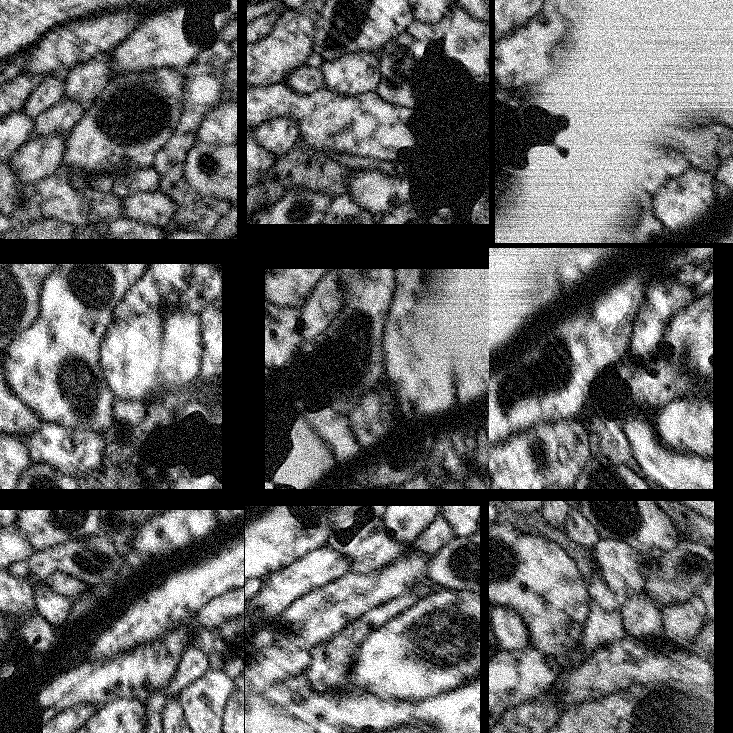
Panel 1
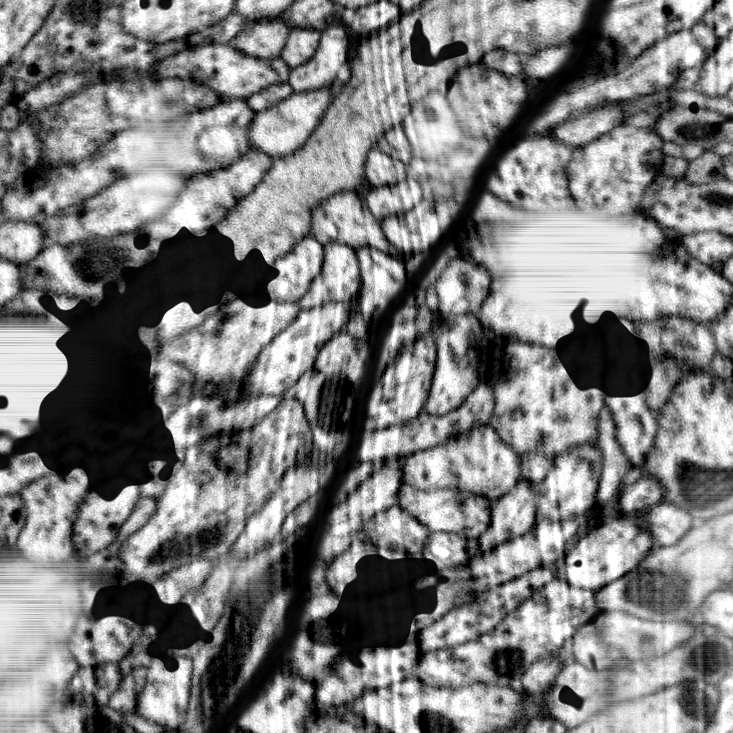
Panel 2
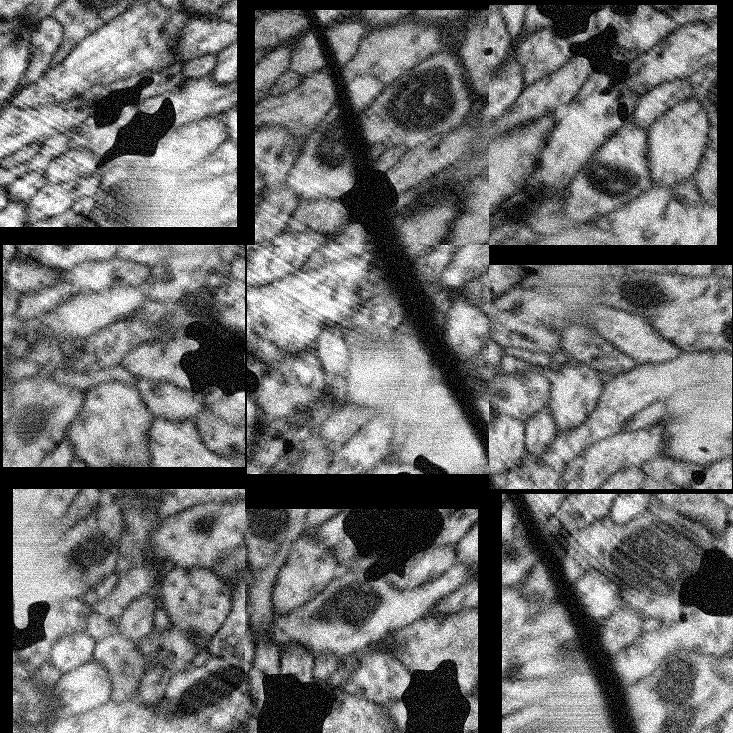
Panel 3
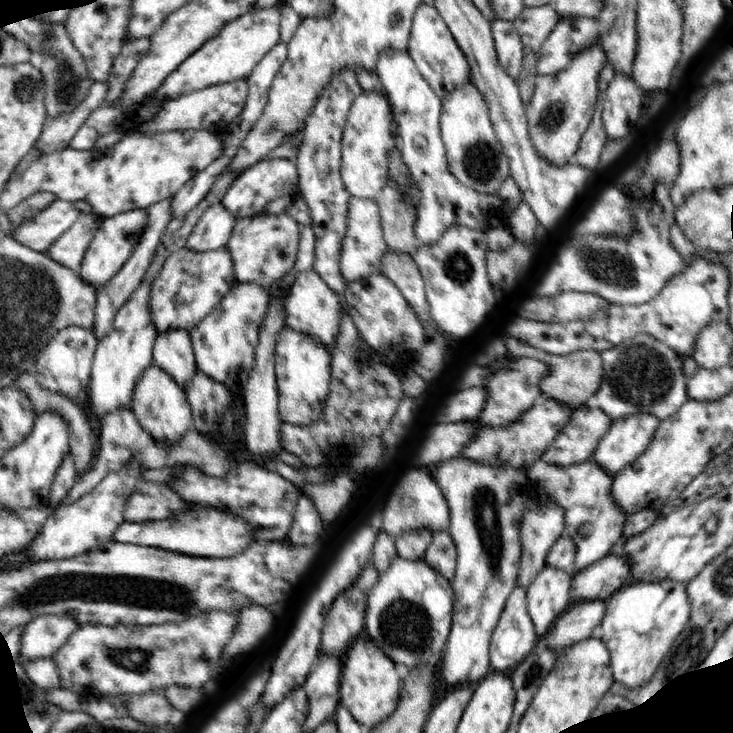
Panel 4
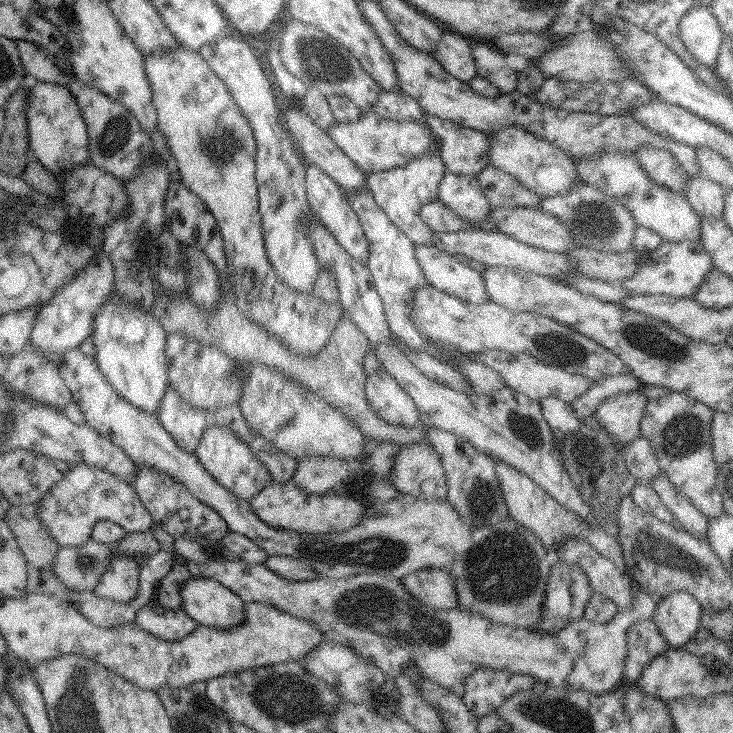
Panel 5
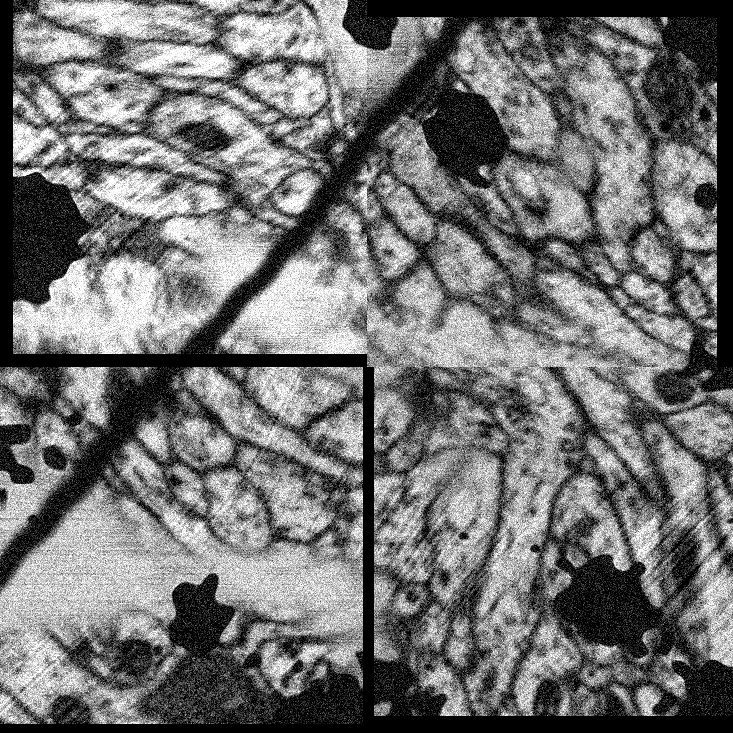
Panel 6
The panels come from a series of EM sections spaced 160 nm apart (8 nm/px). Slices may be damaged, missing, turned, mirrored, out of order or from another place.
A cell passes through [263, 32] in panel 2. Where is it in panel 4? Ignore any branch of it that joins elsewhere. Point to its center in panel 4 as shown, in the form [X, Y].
[601, 578]

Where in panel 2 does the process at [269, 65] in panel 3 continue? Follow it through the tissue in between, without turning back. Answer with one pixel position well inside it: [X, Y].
[209, 140]

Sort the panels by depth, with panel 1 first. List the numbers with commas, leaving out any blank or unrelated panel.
1, 5, 3, 4, 6, 2

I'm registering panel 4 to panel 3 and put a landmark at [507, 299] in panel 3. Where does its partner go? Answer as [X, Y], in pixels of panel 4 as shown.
[274, 542]

